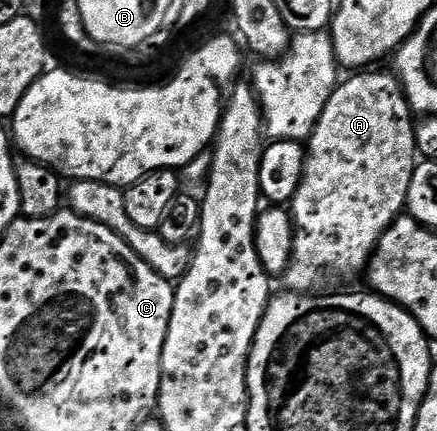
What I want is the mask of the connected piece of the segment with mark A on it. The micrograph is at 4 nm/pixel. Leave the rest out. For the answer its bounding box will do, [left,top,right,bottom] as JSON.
[283,71,419,294]

